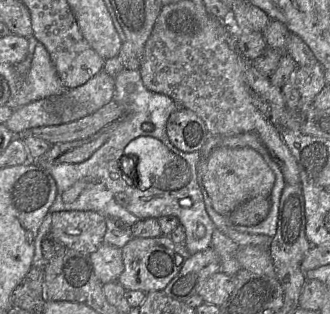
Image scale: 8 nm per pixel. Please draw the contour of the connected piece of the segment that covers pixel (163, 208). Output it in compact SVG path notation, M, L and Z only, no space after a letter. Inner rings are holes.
M118 56L106 59L103 71L115 77L113 98L124 105L125 114L119 120L119 125L109 139L87 160L47 168L55 179L57 195L35 238L33 265L44 267L42 241L50 234L51 214L60 211L96 211L102 214L106 217L107 227L103 244L118 248L122 248L133 238L129 227L140 219L158 219L169 215L176 216L180 225L184 227L185 246L190 254L211 247L212 235L216 228L206 211L200 181L202 181L203 172L205 173L210 154L220 147L252 148L263 157L273 171L275 182L269 196L271 207L267 217L254 226L233 224L235 229L240 232L262 234L273 238L277 230L280 197L286 182L280 167L273 161L255 133L247 132L233 136L209 135L200 151L182 152L171 144L166 134L167 120L170 114L178 108L177 104L164 94L147 90L141 80L140 71L123 68ZM124 160L129 161L128 165L125 162L121 164L121 161ZM120 192L125 193L129 198L129 203L125 208L115 199L116 194ZM198 225L206 228L205 236L200 239L196 237Z

